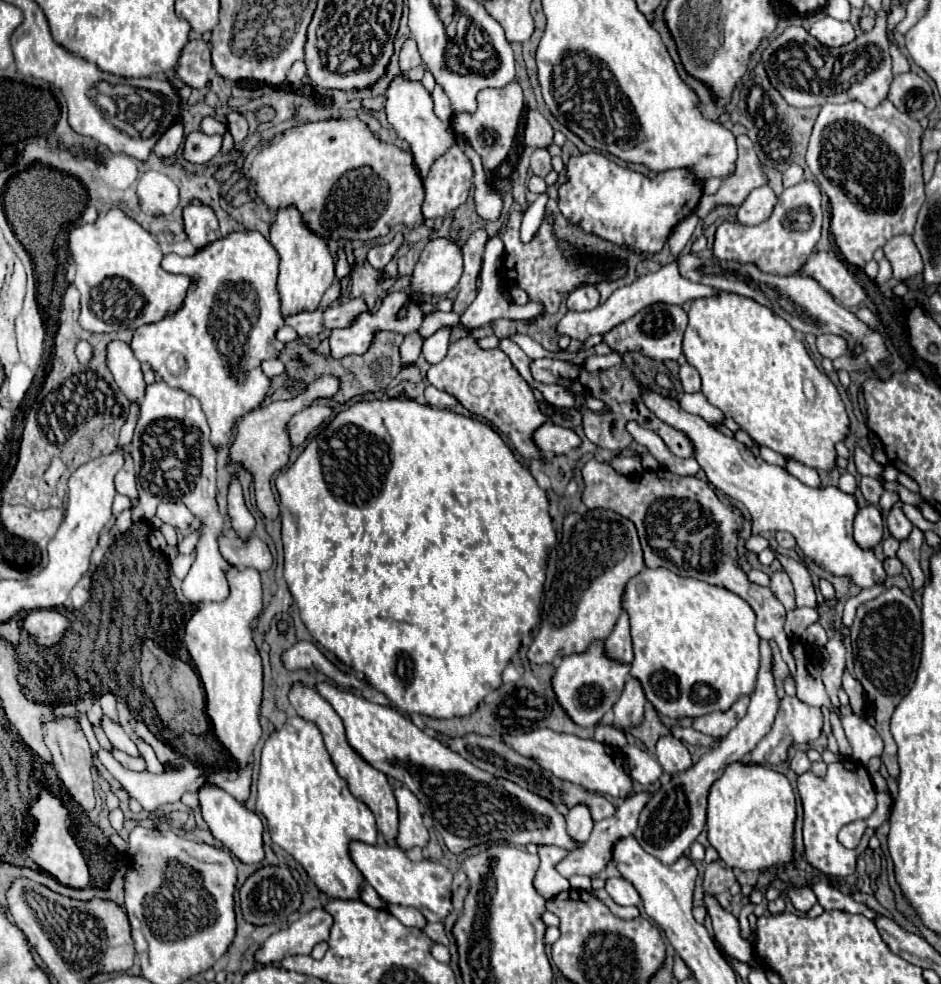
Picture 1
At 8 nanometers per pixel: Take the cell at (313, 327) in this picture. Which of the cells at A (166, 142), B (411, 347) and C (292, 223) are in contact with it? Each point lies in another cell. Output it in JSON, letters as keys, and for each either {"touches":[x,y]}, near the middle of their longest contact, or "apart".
{"A":"apart","B":"apart","C":{"touches":[301,311]}}

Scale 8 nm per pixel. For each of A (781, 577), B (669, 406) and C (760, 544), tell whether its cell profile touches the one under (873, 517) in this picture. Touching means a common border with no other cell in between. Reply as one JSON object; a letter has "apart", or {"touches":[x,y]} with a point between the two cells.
{"A":"apart","B":{"touches":[853,533]},"C":"apart"}

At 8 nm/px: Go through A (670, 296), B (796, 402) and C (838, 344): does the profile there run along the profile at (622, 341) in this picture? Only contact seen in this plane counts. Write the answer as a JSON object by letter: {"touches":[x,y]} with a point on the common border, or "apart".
{"A":{"touches":[640,310]},"B":{"touches":[683,333]},"C":"apart"}

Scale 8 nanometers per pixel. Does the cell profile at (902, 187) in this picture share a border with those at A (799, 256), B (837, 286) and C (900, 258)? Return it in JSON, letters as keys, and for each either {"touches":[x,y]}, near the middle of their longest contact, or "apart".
{"A":{"touches":[819,186]},"B":{"touches":[841,257]},"C":{"touches":[895,236]}}

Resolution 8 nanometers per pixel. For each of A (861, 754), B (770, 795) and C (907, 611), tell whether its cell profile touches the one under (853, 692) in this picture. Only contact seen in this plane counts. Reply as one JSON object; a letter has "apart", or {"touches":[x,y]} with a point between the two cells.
{"A":{"touches":[856,714]},"B":"apart","C":{"touches":[863,690]}}

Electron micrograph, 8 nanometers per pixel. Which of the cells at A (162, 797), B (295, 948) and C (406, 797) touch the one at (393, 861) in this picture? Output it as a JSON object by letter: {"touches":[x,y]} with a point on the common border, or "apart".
{"A":"apart","B":"apart","C":{"touches":[400,848]}}

